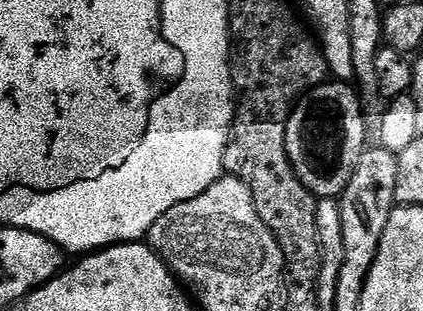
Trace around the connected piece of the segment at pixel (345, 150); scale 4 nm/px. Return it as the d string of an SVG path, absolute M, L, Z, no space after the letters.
M326 79L305 90L289 112L285 136L287 159L303 187L318 199L340 198L347 183L351 183L351 175L355 175L355 167L359 167L359 159L365 154L365 113L356 91L352 84Z

